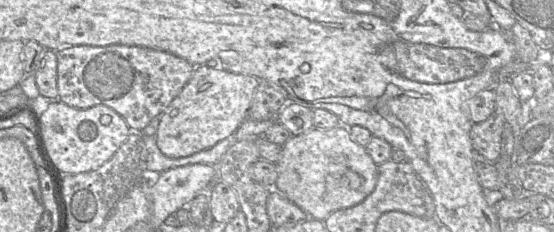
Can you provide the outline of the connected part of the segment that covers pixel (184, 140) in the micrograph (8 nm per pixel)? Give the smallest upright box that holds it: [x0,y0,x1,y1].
[155,65,259,158]

